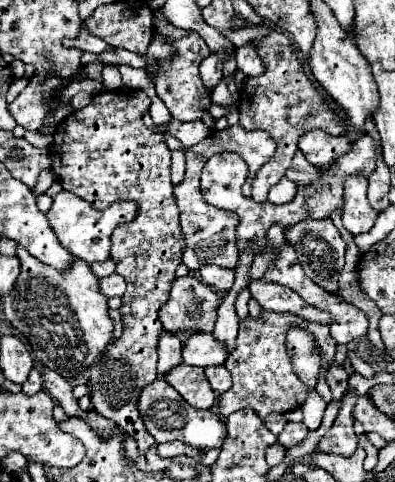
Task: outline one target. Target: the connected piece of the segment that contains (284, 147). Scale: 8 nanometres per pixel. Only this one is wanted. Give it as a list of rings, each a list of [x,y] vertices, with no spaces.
[[[270,31],[266,37],[250,41],[250,45],[256,49],[266,71],[256,77],[246,77],[242,91],[238,93],[238,113],[240,125],[246,127],[246,131],[262,129],[270,133],[270,137],[276,141],[274,157],[256,173],[252,183],[252,199],[266,201],[270,187],[276,185],[290,167],[292,157],[298,149],[298,139],[306,131],[322,129],[330,135],[342,135],[346,133],[346,127],[342,127],[342,119],[334,115],[334,111],[326,105],[326,97],[320,97],[320,91],[304,73],[304,67],[294,51],[292,41],[284,33]]]

